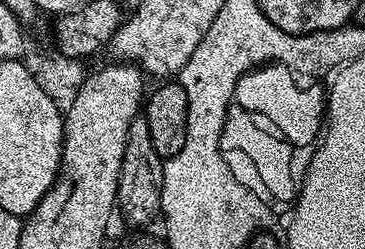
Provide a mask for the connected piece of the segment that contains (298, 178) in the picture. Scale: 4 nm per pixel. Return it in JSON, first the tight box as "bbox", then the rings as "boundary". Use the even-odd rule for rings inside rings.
{"bbox":[220,107,310,201],"boundary":[[[233,107],[230,115],[224,120],[220,147],[224,150],[237,148],[246,159],[252,160],[252,168],[256,171],[257,178],[264,183],[263,191],[273,201],[275,201],[274,199],[295,201],[296,197],[300,195],[300,189],[304,187],[304,174],[308,170],[310,159],[309,149],[288,143],[279,135],[269,131],[267,127],[259,128],[256,123],[258,120],[255,115],[247,112],[246,109]]]}

